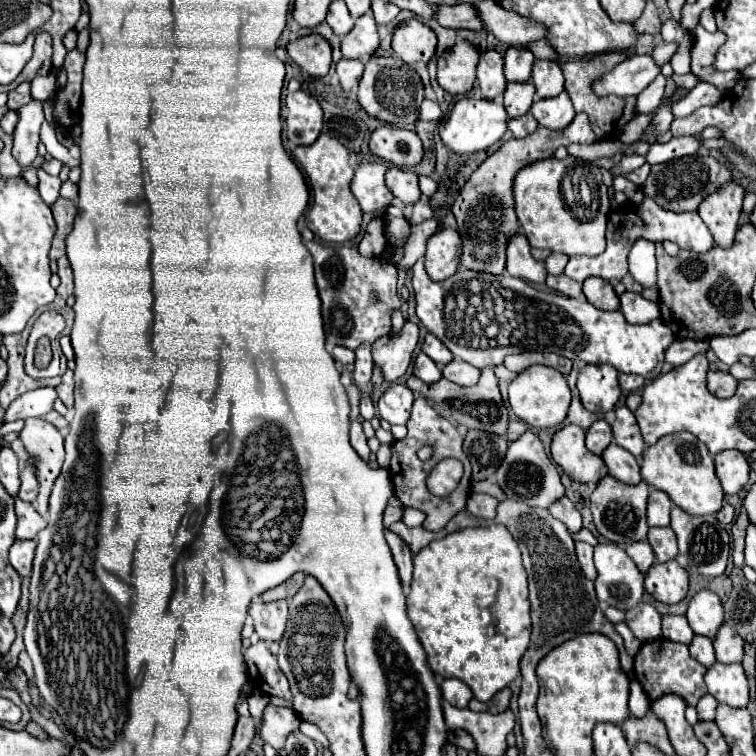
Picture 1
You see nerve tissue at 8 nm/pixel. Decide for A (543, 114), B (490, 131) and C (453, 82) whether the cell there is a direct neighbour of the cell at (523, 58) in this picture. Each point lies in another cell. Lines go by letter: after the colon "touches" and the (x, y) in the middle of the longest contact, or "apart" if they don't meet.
A: apart
B: apart
C: apart

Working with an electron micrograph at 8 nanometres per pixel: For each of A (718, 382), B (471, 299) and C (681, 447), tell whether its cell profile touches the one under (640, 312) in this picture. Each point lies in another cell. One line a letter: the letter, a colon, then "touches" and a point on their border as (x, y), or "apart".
A: apart
B: touches (636, 324)
C: apart

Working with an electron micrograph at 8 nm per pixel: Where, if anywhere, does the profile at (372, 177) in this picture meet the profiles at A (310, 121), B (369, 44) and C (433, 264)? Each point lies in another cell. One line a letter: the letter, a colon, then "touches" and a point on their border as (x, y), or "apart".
A: apart
B: apart
C: apart

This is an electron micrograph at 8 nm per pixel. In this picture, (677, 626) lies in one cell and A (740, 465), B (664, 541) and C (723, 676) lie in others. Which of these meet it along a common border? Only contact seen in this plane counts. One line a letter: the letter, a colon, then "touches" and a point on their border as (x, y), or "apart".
A: apart
B: apart
C: apart

